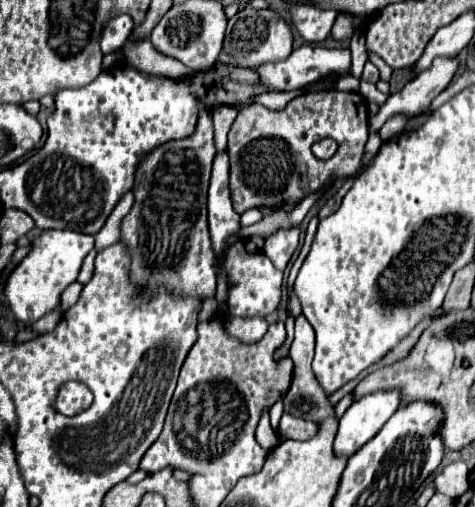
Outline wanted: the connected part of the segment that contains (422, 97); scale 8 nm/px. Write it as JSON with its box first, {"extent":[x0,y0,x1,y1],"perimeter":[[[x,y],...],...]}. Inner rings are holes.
{"extent":[368,57,459,132],"perimeter":[[[437,57],[431,63],[431,69],[421,71],[413,81],[409,81],[399,93],[391,95],[379,113],[368,120],[370,132],[378,131],[385,121],[395,114],[409,117],[423,111],[453,79],[459,69],[457,57]]]}

